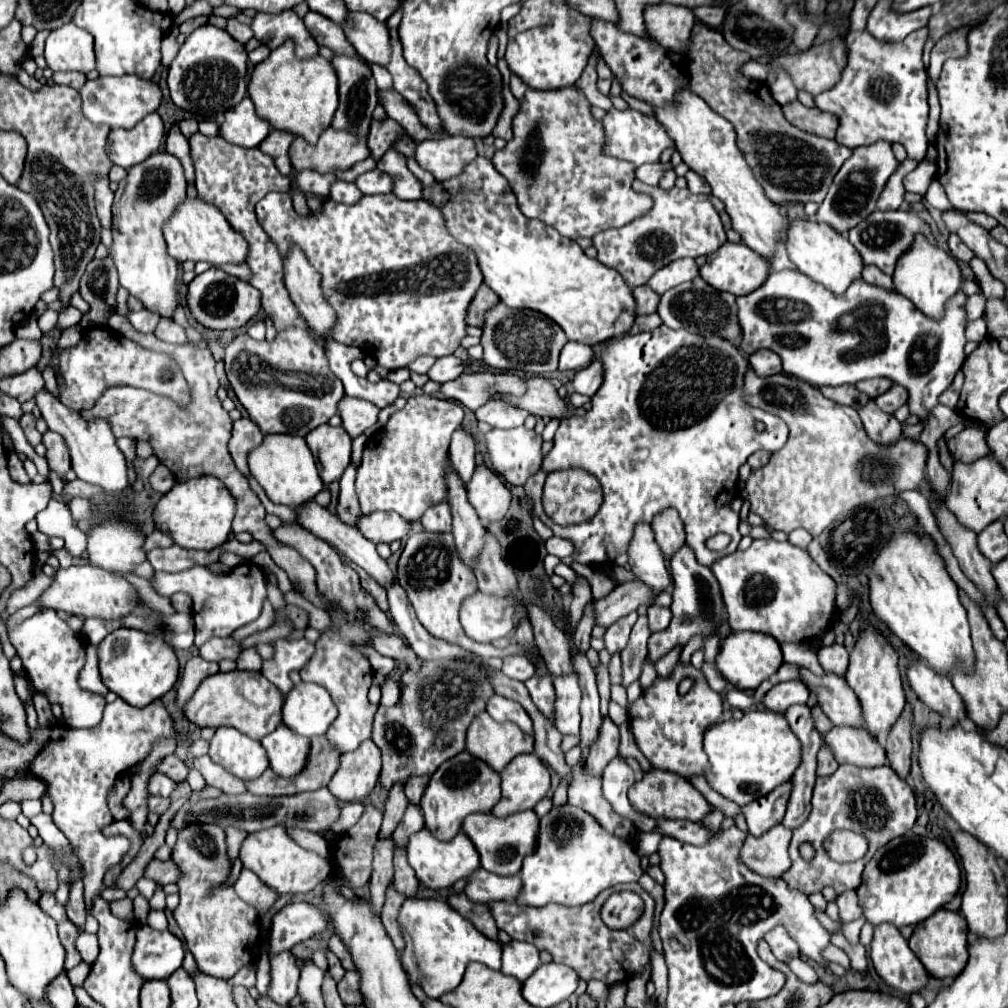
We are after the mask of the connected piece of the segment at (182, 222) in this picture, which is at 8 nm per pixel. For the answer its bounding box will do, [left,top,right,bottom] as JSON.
[163,196,247,266]

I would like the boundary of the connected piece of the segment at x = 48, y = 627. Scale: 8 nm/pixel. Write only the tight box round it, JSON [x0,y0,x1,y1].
[9,610,105,728]

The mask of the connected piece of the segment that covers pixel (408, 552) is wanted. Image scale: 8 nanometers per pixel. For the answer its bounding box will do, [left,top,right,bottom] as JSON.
[397,532,507,660]

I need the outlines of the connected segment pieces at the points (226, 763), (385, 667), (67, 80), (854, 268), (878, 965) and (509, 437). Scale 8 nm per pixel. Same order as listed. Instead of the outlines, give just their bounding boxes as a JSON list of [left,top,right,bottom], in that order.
[[209,726,269,780],[363,648,395,676],[53,72,85,90],[785,220,865,294],[871,924,929,996],[485,426,543,486]]

